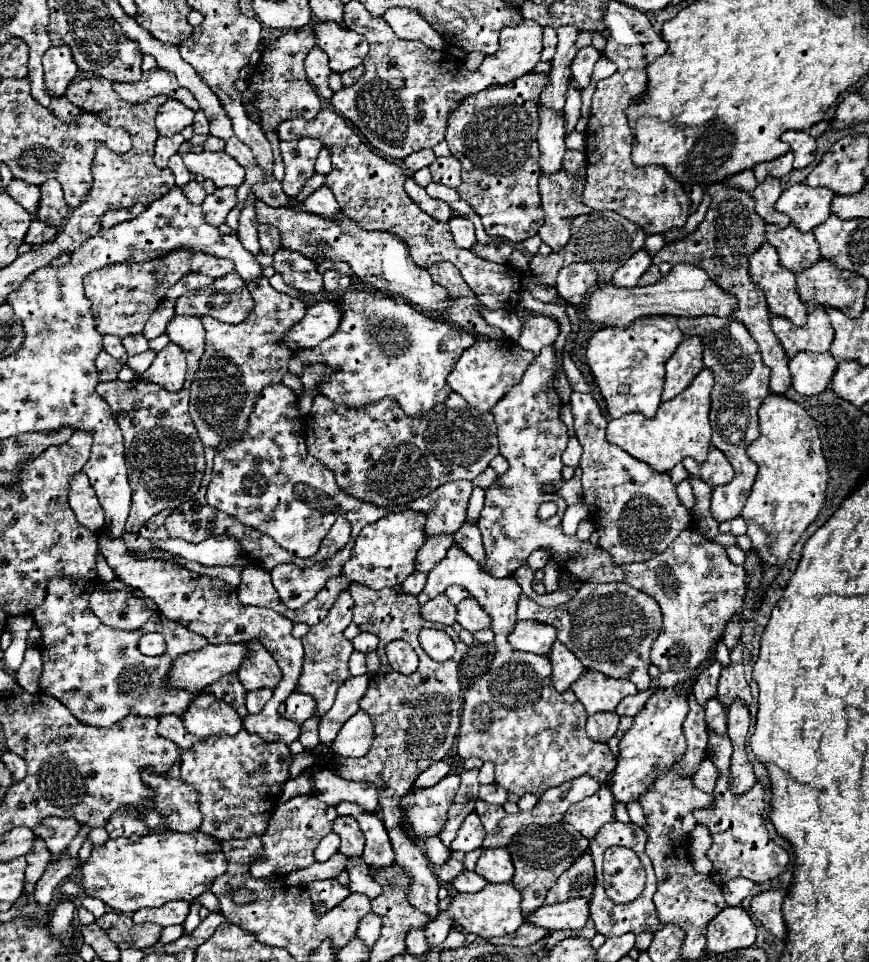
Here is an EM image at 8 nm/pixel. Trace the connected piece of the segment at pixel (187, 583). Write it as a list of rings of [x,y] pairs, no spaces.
[[[100,530],[100,552],[108,566],[114,570],[114,574],[130,588],[136,588],[156,602],[159,612],[163,613],[170,620],[178,620],[182,626],[188,630],[202,634],[208,638],[210,644],[244,644],[250,638],[258,638],[264,648],[272,654],[272,658],[278,662],[282,670],[282,680],[274,688],[274,696],[270,702],[264,706],[260,714],[244,718],[244,728],[250,734],[260,734],[262,738],[268,738],[268,742],[284,742],[292,744],[300,736],[300,726],[296,722],[290,722],[286,718],[280,718],[278,706],[294,692],[300,670],[302,670],[302,660],[304,660],[304,650],[302,642],[292,636],[292,626],[294,622],[288,620],[286,616],[270,610],[270,608],[258,608],[258,606],[246,606],[238,600],[238,592],[234,586],[226,584],[220,578],[208,578],[196,572],[190,572],[174,562],[162,562],[154,558],[134,558],[132,552],[124,546],[122,538],[110,538],[108,532]]]

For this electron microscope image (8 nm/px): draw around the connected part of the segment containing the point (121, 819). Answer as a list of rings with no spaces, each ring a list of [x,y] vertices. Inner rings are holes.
[[[120,808],[116,810],[116,814],[110,816],[106,830],[110,834],[110,838],[118,838],[118,836],[146,836],[150,832],[150,828],[146,826],[144,820],[140,820],[140,810],[138,808]]]

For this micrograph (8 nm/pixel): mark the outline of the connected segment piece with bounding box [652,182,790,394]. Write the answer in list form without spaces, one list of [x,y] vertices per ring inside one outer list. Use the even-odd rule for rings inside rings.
[[[724,182],[718,184],[710,184],[706,188],[706,194],[712,196],[712,204],[710,210],[706,212],[704,222],[698,226],[696,232],[688,234],[684,240],[666,244],[654,258],[652,262],[658,266],[662,262],[668,264],[694,264],[698,268],[702,268],[724,292],[732,294],[736,298],[736,308],[732,312],[732,316],[736,320],[740,320],[752,334],[752,338],[758,342],[764,364],[768,368],[772,368],[770,374],[770,390],[776,394],[784,394],[790,388],[790,372],[788,372],[788,358],[784,354],[784,348],[780,346],[780,340],[772,334],[770,328],[770,310],[766,304],[766,298],[762,294],[762,290],[758,290],[752,284],[750,272],[748,272],[748,260],[750,256],[766,242],[764,238],[764,228],[766,222],[756,214],[754,210],[754,202],[750,194],[744,194],[742,190],[734,190],[730,186],[726,186]]]

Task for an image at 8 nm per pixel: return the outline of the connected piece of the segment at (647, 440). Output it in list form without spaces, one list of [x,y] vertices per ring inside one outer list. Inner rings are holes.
[[[702,370],[684,392],[680,392],[676,398],[668,402],[662,402],[652,420],[644,418],[642,414],[628,414],[624,418],[610,420],[606,428],[606,440],[610,444],[620,446],[636,460],[646,462],[658,474],[670,472],[686,456],[694,458],[696,462],[706,462],[710,448],[710,434],[712,434],[708,420],[712,382],[714,382],[712,372]]]

